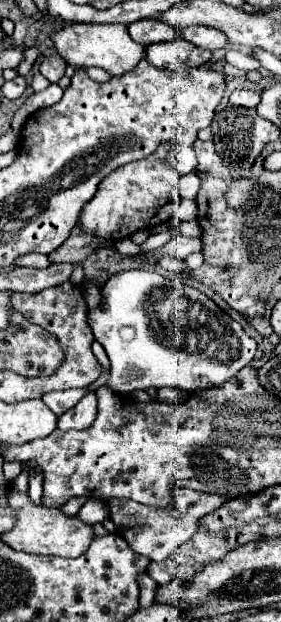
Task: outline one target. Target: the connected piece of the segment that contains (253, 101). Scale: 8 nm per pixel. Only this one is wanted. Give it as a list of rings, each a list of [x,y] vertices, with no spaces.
[[[234,90],[230,94],[232,106],[244,106],[244,108],[256,108],[260,104],[260,94],[254,90]]]

